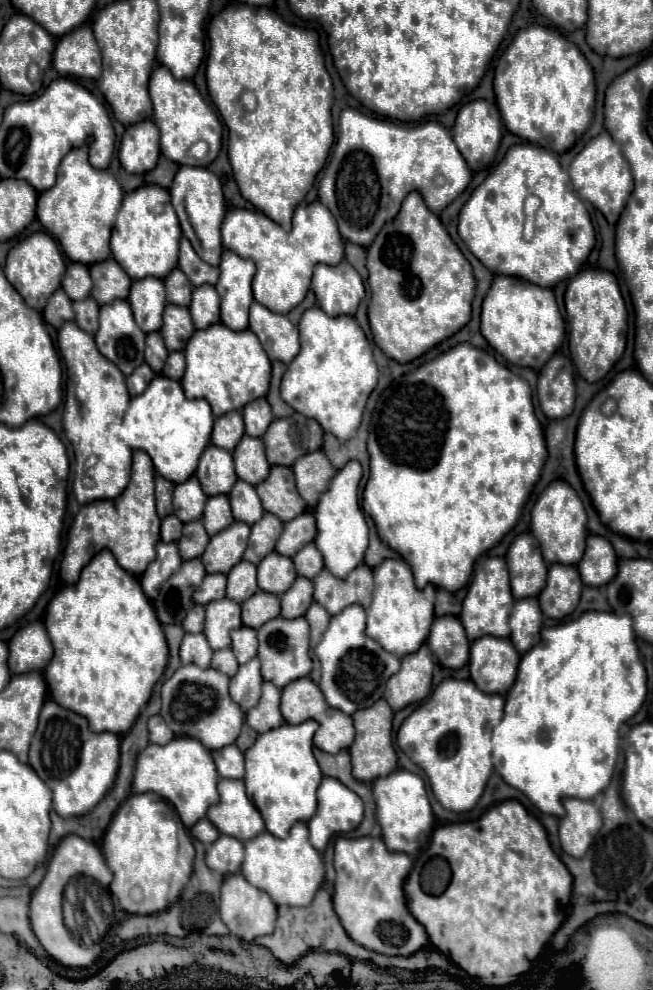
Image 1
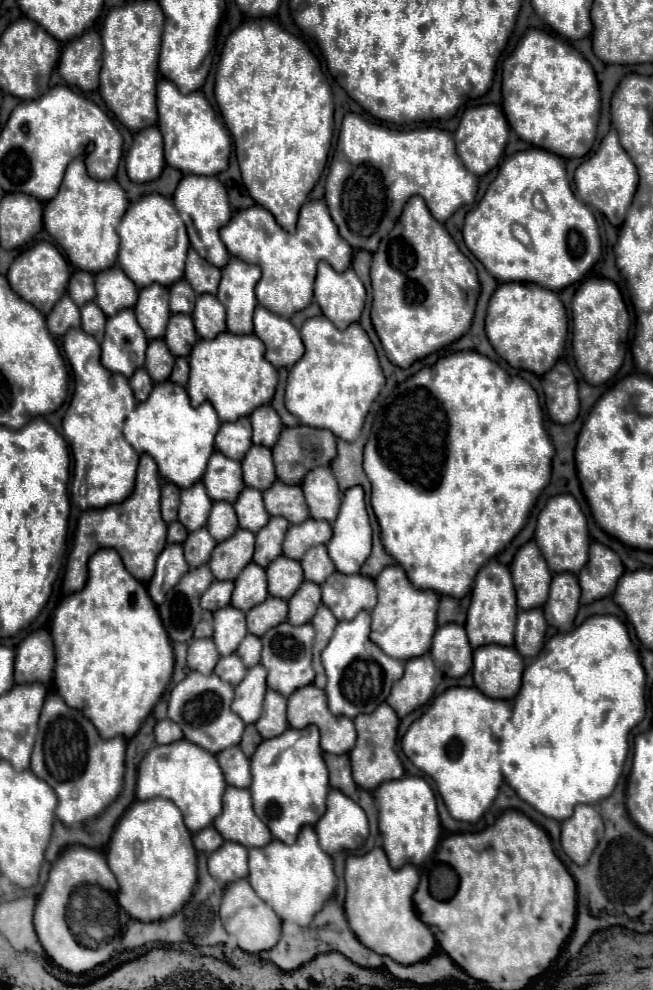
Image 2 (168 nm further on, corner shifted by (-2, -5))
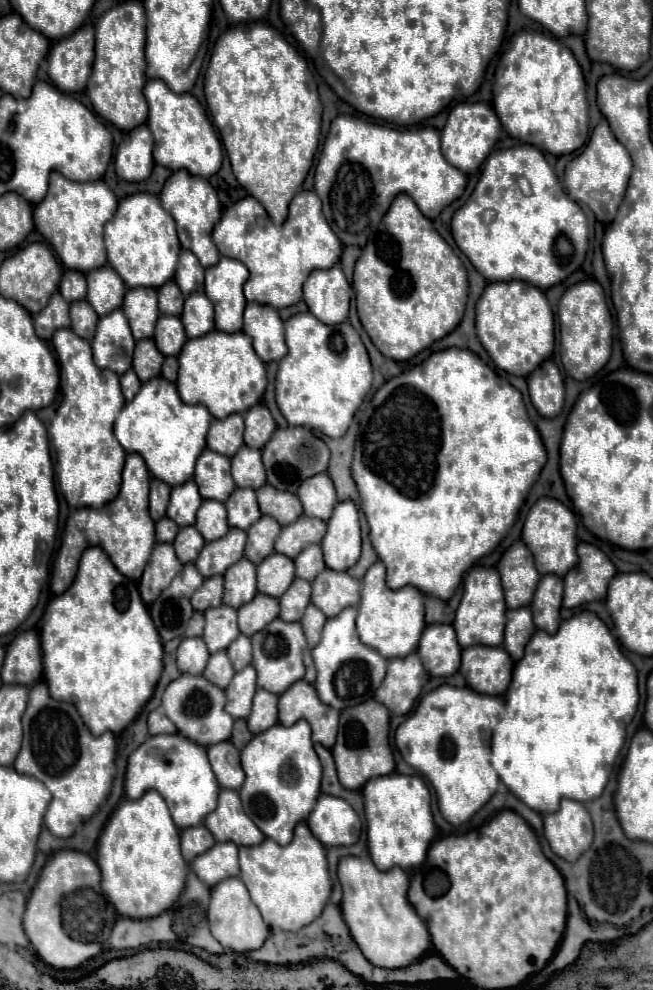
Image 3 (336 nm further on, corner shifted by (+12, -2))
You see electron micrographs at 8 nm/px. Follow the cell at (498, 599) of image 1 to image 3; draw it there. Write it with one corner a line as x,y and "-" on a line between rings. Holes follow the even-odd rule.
474,567
464,579
464,595
454,619
454,629
460,647
464,649
470,645
502,645
504,625
506,625
506,603
498,571
494,567

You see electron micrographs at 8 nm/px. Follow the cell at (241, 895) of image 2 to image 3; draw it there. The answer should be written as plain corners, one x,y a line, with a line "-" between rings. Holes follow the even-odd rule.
230,877
226,881
220,881
216,887
212,887
208,923
210,923
212,935
218,939
218,943
236,953
260,949
262,943
270,935
270,927
262,921
262,915
260,915
258,907
252,903
246,885
238,877

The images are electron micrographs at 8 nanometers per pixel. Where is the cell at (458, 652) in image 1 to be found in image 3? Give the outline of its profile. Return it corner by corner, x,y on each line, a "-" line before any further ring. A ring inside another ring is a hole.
428,625
422,633
418,645
418,655
422,657
424,669
432,677
448,677
460,669
460,645
452,625

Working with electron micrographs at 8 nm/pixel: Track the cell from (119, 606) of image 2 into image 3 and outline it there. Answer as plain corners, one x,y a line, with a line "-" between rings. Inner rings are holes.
88,547
82,553
80,569
78,569
78,575
76,575
72,587
66,593
55,596
50,601
50,605
46,607
46,631
44,631
44,619
42,619
42,633
40,633
40,637
42,637
43,674
46,683
50,685
50,695
58,697
58,701
70,701
72,705
76,705
80,717
86,721
88,729
94,735
102,735
104,731
112,731
117,736
122,734
134,717
140,713
140,709
146,705
146,701
152,697
154,687
156,687
156,683
158,683
158,679
162,675
162,655
164,655
162,641
158,637
158,631
154,629
154,623
150,621
150,613
148,613
140,593
138,593
138,587
136,587
136,583
132,579
128,579
122,573
118,573
118,569
112,565
112,561
106,557
106,553
102,549
98,549
98,547

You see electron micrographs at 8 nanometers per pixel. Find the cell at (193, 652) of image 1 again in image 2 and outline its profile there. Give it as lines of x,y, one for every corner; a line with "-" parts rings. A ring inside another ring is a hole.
210,638
192,640
188,646
188,668
190,670
210,674
216,666
218,658
220,658
220,654
216,652
216,646
212,644

